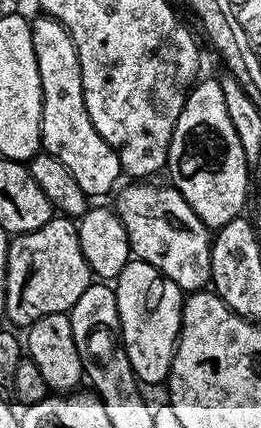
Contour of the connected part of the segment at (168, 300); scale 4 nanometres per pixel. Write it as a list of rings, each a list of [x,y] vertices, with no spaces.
[[[135,259],[129,260],[126,268],[117,275],[114,288],[118,299],[120,336],[130,359],[130,367],[136,372],[137,382],[145,386],[163,386],[176,354],[185,294],[168,277],[150,267],[150,263]]]

